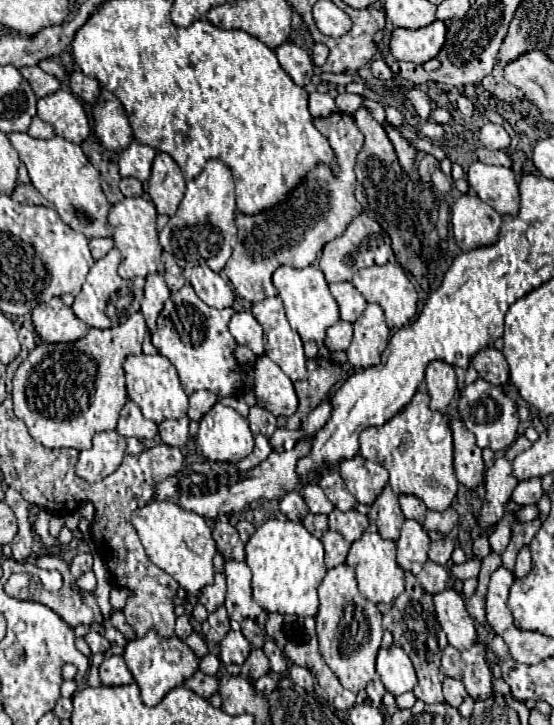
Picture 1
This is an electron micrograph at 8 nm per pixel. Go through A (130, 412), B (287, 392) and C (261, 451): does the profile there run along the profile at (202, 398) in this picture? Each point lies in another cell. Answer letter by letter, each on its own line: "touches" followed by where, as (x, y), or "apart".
A: apart
B: apart
C: apart

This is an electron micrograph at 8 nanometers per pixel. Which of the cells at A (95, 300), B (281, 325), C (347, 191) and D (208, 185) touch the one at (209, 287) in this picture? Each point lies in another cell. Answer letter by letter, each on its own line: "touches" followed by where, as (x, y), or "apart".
A: apart
B: apart
C: touches (230, 284)
D: touches (203, 264)

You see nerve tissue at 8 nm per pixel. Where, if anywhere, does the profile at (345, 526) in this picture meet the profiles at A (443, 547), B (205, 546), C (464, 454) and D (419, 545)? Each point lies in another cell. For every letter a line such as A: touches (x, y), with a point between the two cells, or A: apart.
A: apart
B: apart
C: apart
D: apart

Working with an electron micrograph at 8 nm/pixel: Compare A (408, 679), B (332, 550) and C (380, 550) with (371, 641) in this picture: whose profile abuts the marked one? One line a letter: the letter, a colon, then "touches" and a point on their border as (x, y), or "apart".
A: touches (375, 663)
B: touches (336, 566)
C: touches (357, 584)

